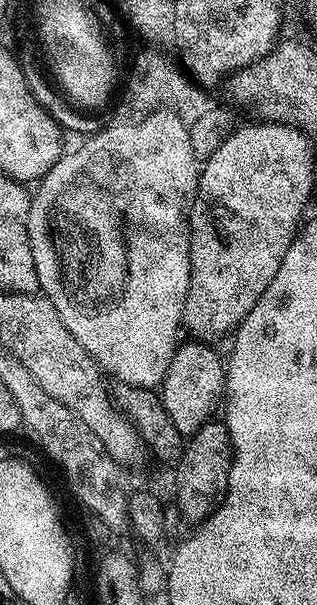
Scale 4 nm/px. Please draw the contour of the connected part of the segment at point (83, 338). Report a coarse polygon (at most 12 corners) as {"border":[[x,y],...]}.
{"border":[[173,116],[104,128],[29,201],[41,292],[160,389],[191,282]]}

